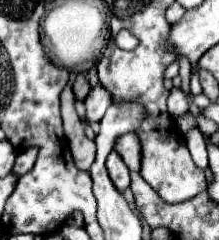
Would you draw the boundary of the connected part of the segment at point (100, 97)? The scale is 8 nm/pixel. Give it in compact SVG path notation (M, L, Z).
M94 85L92 91L88 93L88 97L84 99L84 105L86 105L86 123L92 125L92 123L102 121L104 111L112 105L112 99L110 99L110 93L106 93L104 87Z

